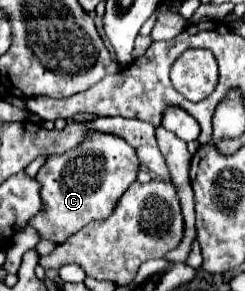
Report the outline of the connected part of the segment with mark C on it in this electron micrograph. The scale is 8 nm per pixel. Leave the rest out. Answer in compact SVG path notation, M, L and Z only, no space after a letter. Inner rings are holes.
M88 130L84 142L74 150L60 156L48 156L44 166L38 170L42 210L30 218L30 226L38 230L40 238L62 244L88 222L108 218L118 198L138 178L138 170L140 162L136 150L126 140L114 134Z

